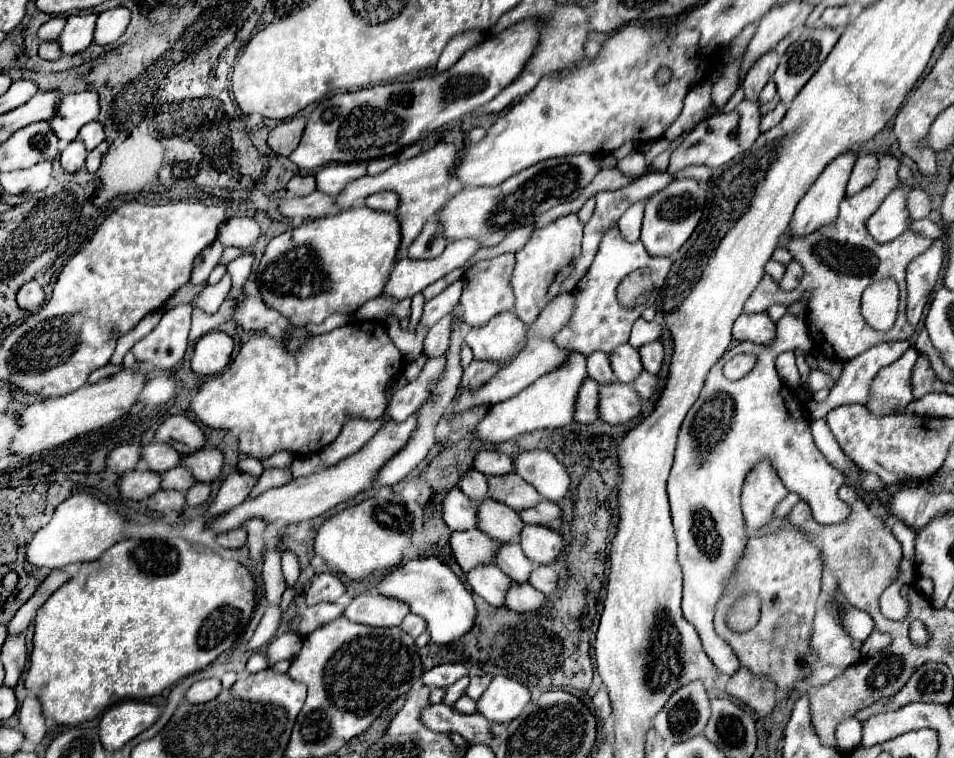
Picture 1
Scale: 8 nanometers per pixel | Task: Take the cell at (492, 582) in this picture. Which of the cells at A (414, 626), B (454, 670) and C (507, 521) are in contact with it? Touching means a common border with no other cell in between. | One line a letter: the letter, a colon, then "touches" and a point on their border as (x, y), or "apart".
A: apart
B: apart
C: apart

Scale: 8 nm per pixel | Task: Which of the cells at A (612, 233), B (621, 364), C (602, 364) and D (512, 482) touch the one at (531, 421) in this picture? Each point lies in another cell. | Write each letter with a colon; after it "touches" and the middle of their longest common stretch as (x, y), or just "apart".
A: touches (579, 352)
B: apart
C: touches (586, 367)
D: apart

